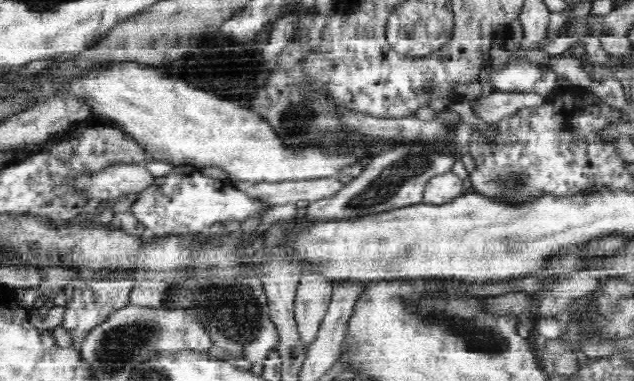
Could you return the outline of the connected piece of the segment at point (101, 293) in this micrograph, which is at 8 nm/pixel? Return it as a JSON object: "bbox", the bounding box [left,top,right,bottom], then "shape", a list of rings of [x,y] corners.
{"bbox":[61,273,136,348],"shape":[[[109,273],[105,279],[76,281],[70,288],[69,299],[65,306],[65,316],[61,322],[61,327],[65,327],[71,333],[71,339],[73,339],[71,346],[79,348],[89,329],[102,323],[114,310],[129,305],[129,295],[136,284],[135,279],[115,275],[115,273]]]}

